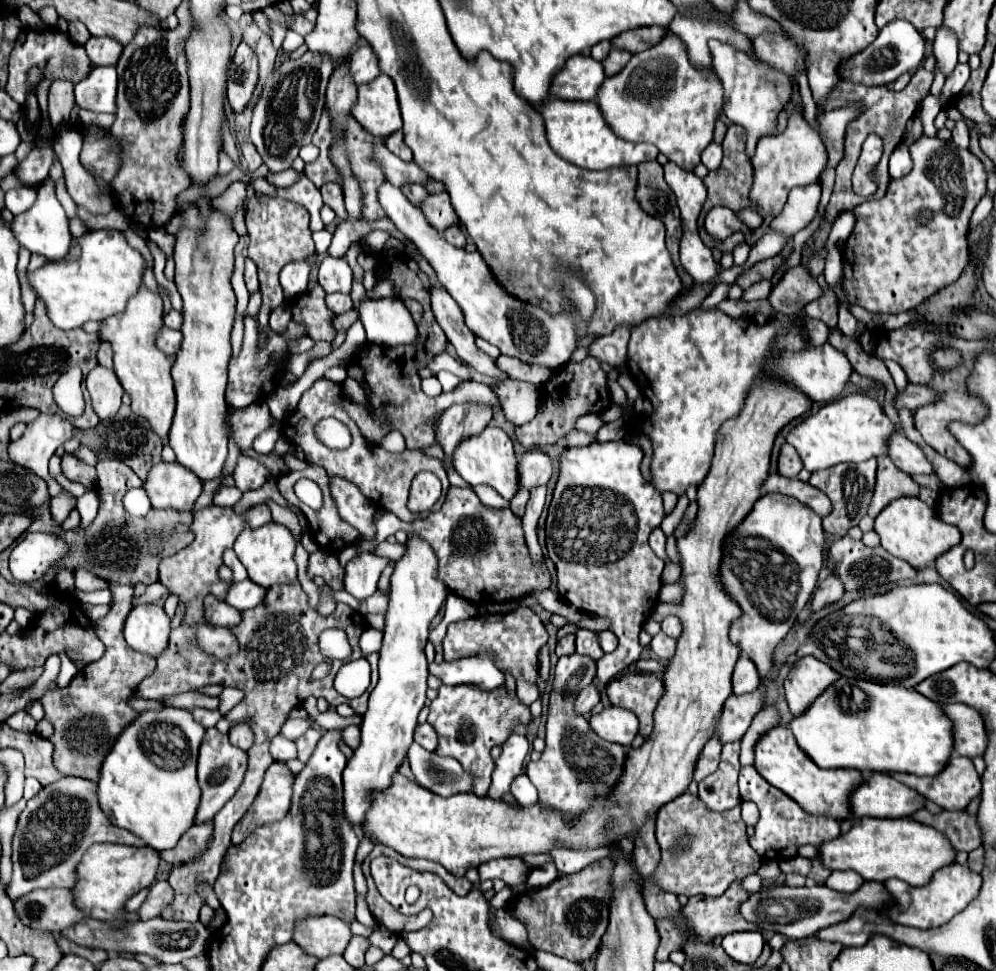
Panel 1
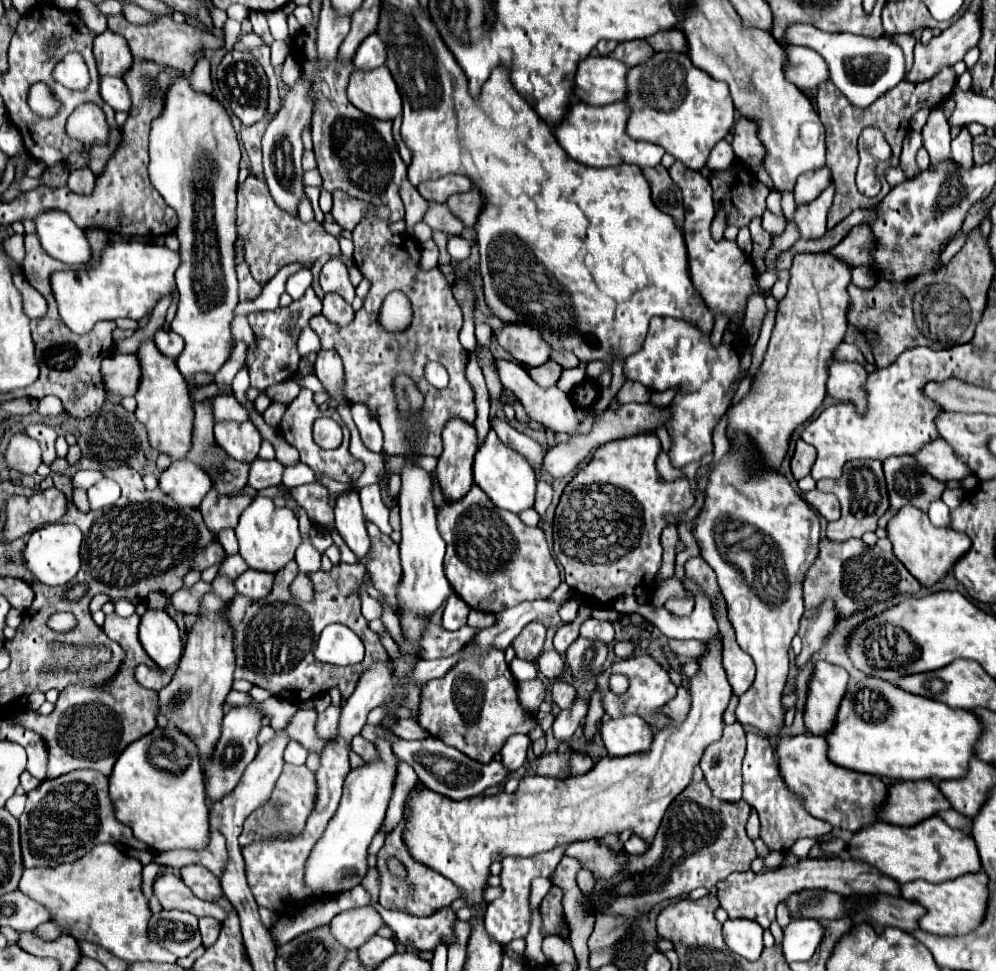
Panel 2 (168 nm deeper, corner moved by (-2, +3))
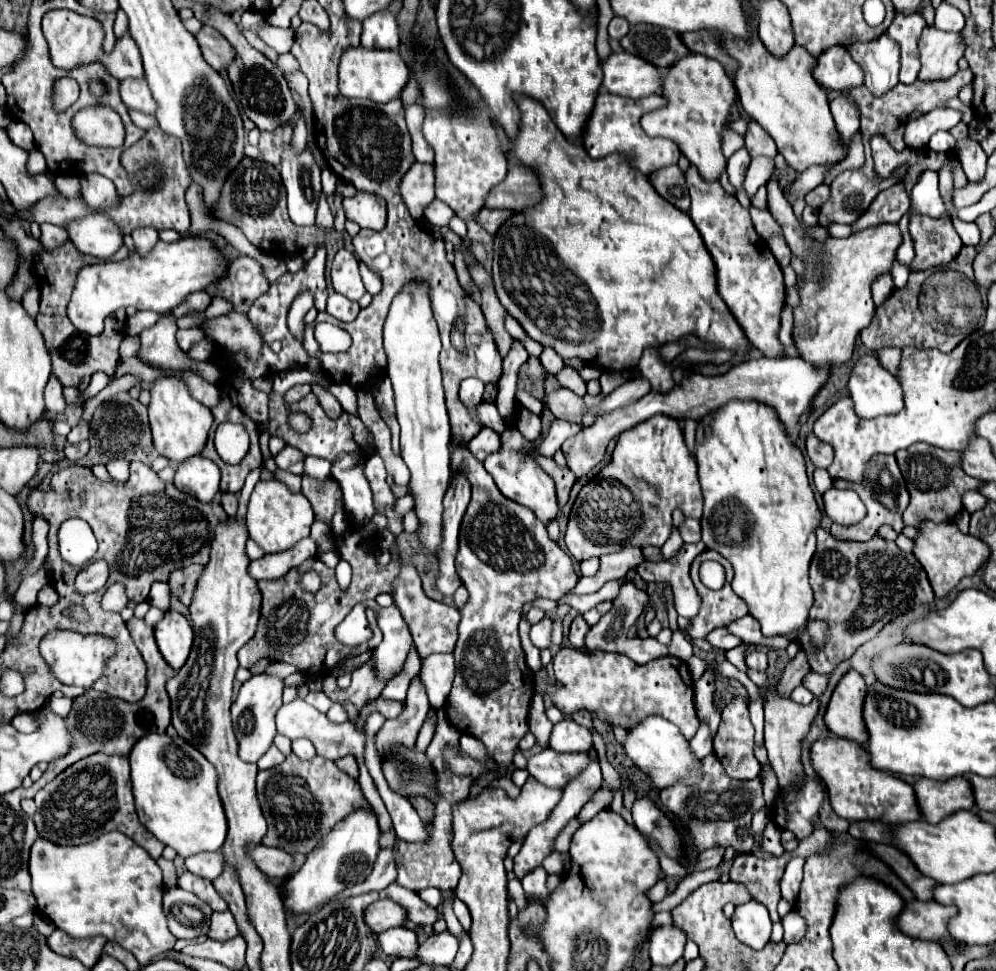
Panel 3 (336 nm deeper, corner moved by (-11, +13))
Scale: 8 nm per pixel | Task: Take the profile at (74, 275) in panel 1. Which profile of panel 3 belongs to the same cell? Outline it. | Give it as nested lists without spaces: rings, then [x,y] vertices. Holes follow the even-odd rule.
[[[193,236],[181,238],[177,242],[157,240],[157,244],[147,256],[141,256],[137,250],[133,250],[121,262],[97,262],[91,266],[83,266],[77,272],[67,314],[79,332],[91,336],[101,334],[103,320],[119,308],[133,306],[137,310],[153,310],[159,314],[167,314],[189,292],[205,290],[223,272],[223,266],[225,258],[205,238]]]

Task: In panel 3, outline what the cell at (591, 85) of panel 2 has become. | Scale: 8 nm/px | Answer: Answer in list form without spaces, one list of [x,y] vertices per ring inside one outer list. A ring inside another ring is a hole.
[[[611,52],[603,62],[603,88],[615,96],[643,98],[661,88],[661,74],[647,60],[629,52]]]

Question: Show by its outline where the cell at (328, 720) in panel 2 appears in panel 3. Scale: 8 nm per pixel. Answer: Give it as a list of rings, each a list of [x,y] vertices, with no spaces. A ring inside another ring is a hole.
[[[367,662],[365,666],[361,666],[359,670],[353,672],[353,680],[349,688],[339,688],[337,680],[333,676],[327,676],[323,680],[323,692],[339,702],[339,704],[353,704],[357,708],[357,712],[361,712],[365,708],[365,704],[369,704],[369,700],[375,700],[381,690],[383,690],[383,682],[379,682],[371,670],[371,662]]]

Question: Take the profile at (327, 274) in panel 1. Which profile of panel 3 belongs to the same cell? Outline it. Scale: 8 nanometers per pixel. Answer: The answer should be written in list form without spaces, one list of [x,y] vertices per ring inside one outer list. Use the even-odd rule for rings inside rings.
[[[341,248],[331,266],[331,282],[335,292],[347,296],[349,300],[359,300],[365,294],[365,286],[359,274],[359,260],[353,252]]]

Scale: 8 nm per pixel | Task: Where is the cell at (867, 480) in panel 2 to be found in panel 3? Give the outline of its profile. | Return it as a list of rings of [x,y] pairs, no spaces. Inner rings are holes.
[[[885,454],[883,456],[873,456],[867,462],[865,484],[855,484],[855,482],[849,482],[849,480],[837,478],[837,480],[833,480],[833,486],[835,488],[851,488],[851,490],[855,490],[859,494],[859,498],[863,500],[865,508],[867,508],[867,516],[859,524],[853,524],[853,526],[833,524],[831,526],[831,536],[835,536],[837,540],[869,540],[869,538],[873,538],[877,534],[877,530],[883,524],[889,524],[897,532],[901,532],[901,528],[903,528],[901,514],[909,504],[909,492],[905,488],[905,480],[903,480],[903,476],[899,472],[895,456],[885,456]]]

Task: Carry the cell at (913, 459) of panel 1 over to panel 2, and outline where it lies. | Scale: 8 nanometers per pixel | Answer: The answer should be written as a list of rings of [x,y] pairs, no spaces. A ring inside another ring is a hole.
[[[946,440],[930,442],[922,454],[914,454],[918,464],[934,478],[948,482],[948,480],[964,480],[968,476],[974,476],[972,468],[966,462],[960,462],[956,452],[952,450]]]

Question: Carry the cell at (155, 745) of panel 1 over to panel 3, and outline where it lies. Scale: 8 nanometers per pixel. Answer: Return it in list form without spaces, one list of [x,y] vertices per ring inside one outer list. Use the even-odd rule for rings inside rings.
[[[147,734],[133,746],[129,754],[129,764],[137,814],[141,824],[153,836],[157,836],[165,846],[171,846],[183,858],[199,852],[217,852],[223,846],[227,834],[227,820],[221,798],[217,794],[217,772],[195,746],[187,744],[187,740],[179,736],[171,738],[169,734]]]

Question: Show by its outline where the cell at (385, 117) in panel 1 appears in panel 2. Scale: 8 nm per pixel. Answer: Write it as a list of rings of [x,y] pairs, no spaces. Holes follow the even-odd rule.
[[[386,66],[362,72],[354,70],[346,88],[348,100],[372,118],[394,120],[402,114],[402,100],[398,86]]]

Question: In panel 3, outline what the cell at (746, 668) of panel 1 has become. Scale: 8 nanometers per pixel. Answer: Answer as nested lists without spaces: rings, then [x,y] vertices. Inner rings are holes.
[[[751,650],[751,652],[747,652],[745,662],[751,670],[765,672],[767,670],[767,652],[765,650]]]

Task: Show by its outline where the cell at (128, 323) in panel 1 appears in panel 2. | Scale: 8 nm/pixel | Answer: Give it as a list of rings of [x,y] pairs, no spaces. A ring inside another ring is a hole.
[[[146,340],[136,350],[142,366],[142,382],[136,392],[136,418],[146,426],[150,446],[162,454],[168,454],[172,460],[186,458],[192,448],[194,432],[194,410],[188,394],[188,382],[176,368],[176,362],[160,354],[152,340]]]

